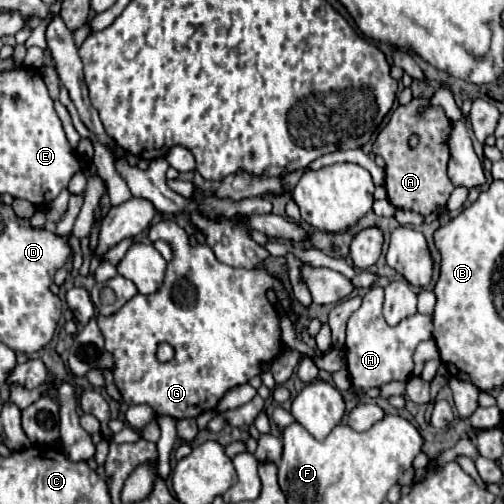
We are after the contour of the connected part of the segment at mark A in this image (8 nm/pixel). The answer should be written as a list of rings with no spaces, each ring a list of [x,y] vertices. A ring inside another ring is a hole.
[[[413,98],[407,106],[399,106],[393,114],[389,124],[379,132],[373,154],[385,160],[385,190],[389,202],[395,208],[419,212],[423,216],[431,214],[435,208],[447,204],[449,194],[453,192],[451,180],[447,176],[447,162],[449,162],[449,138],[451,120],[445,116],[441,106],[431,106],[429,98]],[[419,106],[427,110],[421,114]],[[417,136],[417,146],[409,146],[409,138]]]

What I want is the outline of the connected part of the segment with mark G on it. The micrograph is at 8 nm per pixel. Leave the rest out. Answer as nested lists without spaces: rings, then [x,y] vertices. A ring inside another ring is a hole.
[[[163,220],[151,226],[151,240],[165,240],[171,244],[173,260],[167,264],[165,280],[161,288],[153,294],[135,294],[119,312],[113,316],[97,316],[101,334],[105,336],[105,348],[115,356],[115,384],[123,394],[123,400],[133,404],[147,404],[157,414],[169,414],[173,418],[193,418],[207,410],[215,410],[219,400],[227,390],[247,384],[249,378],[259,376],[265,364],[271,364],[283,350],[281,340],[281,316],[279,308],[289,312],[293,326],[297,326],[297,314],[293,310],[293,300],[279,278],[271,276],[261,268],[233,268],[219,262],[207,244],[191,246],[187,232],[171,220]],[[267,290],[275,290],[277,306],[269,302]],[[159,342],[169,342],[175,348],[175,358],[171,362],[159,364],[155,350]]]

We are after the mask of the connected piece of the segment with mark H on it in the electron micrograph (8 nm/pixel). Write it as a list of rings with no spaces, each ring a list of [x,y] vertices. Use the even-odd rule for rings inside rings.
[[[375,286],[363,296],[363,304],[347,322],[347,340],[345,340],[345,356],[347,370],[351,374],[351,384],[361,390],[369,390],[373,386],[383,386],[391,380],[407,380],[413,370],[413,350],[419,342],[429,340],[433,332],[433,320],[427,314],[417,312],[411,320],[403,320],[397,328],[385,324],[383,314],[383,288]]]

